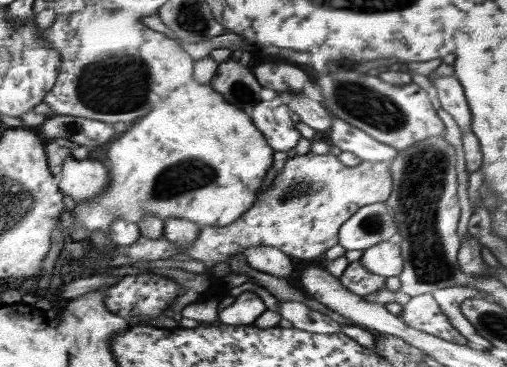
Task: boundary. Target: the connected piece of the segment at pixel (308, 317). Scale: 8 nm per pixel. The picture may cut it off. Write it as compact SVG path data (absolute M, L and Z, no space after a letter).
M296 301L280 303L278 313L282 318L290 321L294 328L320 334L341 333L340 324L336 321L332 321L325 314L312 310L302 303L296 303Z

